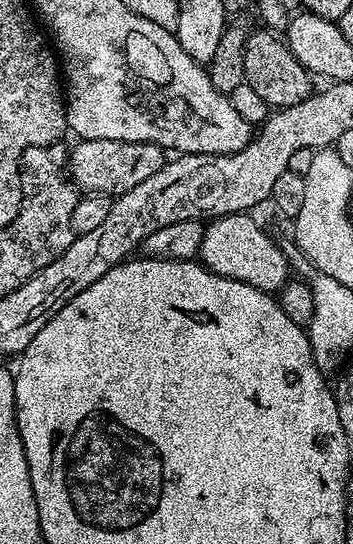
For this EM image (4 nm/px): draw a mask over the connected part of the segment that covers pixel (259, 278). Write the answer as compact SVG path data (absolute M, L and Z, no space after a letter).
M231 212L228 216L212 219L203 229L203 241L199 247L198 259L203 267L230 280L245 282L257 290L268 294L276 293L289 279L287 273L287 256L267 237L267 232L254 220L254 215L247 212Z

